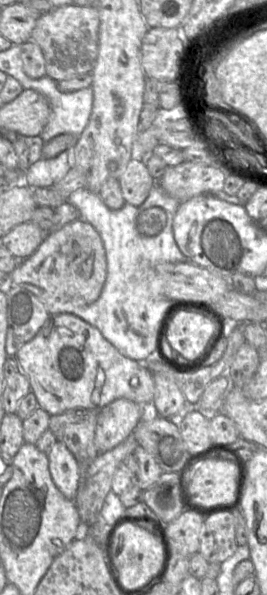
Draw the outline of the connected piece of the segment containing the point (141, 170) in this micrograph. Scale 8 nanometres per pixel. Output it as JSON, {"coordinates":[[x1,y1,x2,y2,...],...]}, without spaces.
{"coordinates":[[131,159,119,182,125,202,140,206,149,196,156,180,150,175,145,162]]}

